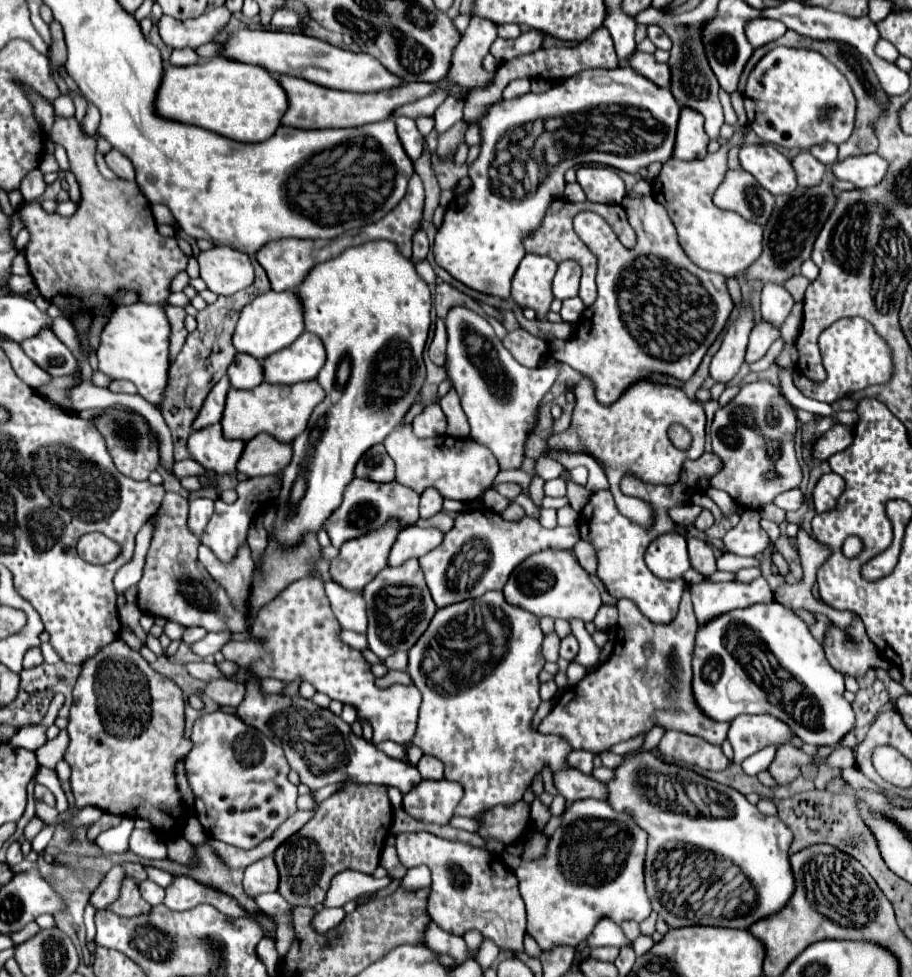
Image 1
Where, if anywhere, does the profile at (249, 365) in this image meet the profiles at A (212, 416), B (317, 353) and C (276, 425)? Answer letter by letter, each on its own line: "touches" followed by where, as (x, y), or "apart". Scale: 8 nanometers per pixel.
A: touches (229, 381)
B: touches (262, 369)
C: touches (248, 389)

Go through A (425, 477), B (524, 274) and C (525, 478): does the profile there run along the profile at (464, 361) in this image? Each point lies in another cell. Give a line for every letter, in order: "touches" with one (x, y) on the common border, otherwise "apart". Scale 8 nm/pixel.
A: touches (488, 449)
B: apart
C: touches (510, 469)

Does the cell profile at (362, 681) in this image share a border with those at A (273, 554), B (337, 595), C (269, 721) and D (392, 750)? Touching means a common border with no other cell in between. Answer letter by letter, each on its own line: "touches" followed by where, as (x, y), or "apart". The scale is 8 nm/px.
A: touches (285, 587)
B: touches (331, 607)
C: touches (250, 677)
D: touches (393, 742)

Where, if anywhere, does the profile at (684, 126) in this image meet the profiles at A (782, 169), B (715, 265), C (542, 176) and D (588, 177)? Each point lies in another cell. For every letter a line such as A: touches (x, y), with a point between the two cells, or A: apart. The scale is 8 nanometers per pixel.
A: apart
B: touches (691, 159)
C: touches (676, 133)
D: apart

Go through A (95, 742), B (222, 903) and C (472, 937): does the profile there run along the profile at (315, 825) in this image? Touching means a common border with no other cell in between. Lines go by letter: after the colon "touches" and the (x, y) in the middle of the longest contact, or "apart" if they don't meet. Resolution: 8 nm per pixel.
A: apart
B: apart
C: apart

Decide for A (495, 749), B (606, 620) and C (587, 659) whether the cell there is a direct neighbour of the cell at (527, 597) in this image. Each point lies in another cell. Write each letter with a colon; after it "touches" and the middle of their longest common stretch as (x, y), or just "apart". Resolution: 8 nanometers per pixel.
A: touches (518, 606)
B: touches (596, 612)
C: touches (578, 619)

